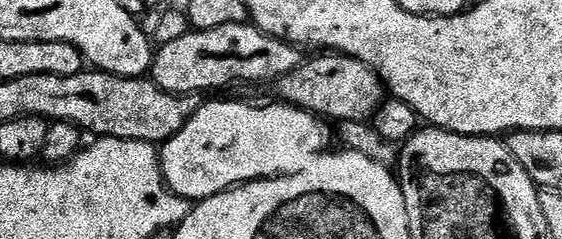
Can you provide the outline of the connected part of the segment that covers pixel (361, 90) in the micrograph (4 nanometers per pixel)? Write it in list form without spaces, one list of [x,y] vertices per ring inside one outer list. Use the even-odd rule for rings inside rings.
[[[333,51],[303,60],[288,75],[278,78],[276,88],[283,102],[297,109],[307,109],[319,119],[331,117],[334,123],[344,121],[369,122],[384,100],[384,86],[372,67],[360,59]]]

